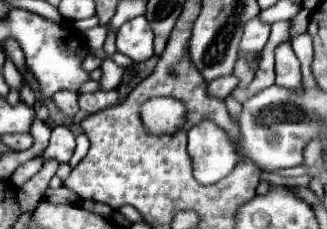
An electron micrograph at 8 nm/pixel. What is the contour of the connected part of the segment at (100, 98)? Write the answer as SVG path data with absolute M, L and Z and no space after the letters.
M99 90L93 94L79 94L79 108L87 114L95 114L99 110L113 106L117 100L119 100L117 90Z

